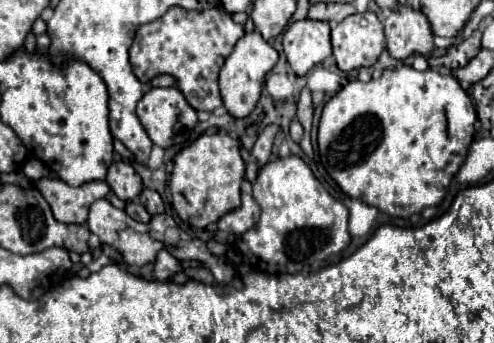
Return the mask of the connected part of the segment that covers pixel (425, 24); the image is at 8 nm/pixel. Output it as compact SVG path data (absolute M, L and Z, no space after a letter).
M394 10L384 20L386 48L392 58L404 60L410 54L430 54L434 50L430 22L422 12L398 12Z

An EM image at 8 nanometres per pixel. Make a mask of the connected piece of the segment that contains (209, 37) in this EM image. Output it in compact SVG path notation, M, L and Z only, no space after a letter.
M174 6L162 18L138 28L130 48L130 64L140 82L150 82L158 74L172 74L192 108L212 112L222 106L218 88L220 66L242 36L244 28L222 6L202 12Z

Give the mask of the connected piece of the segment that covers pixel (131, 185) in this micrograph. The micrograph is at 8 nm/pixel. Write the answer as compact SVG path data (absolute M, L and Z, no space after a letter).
M118 160L118 162L110 164L106 182L114 190L114 194L120 200L126 200L126 202L134 200L142 190L142 180L136 174L134 166L130 162L124 162L124 160Z

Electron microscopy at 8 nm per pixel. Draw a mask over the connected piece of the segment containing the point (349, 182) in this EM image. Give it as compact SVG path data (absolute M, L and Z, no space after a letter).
M400 66L384 70L380 78L370 82L352 80L326 102L318 126L320 160L348 196L360 198L390 216L408 218L444 198L450 180L466 160L468 146L474 140L474 124L474 104L452 74L442 76L432 68L418 72L412 66Z

